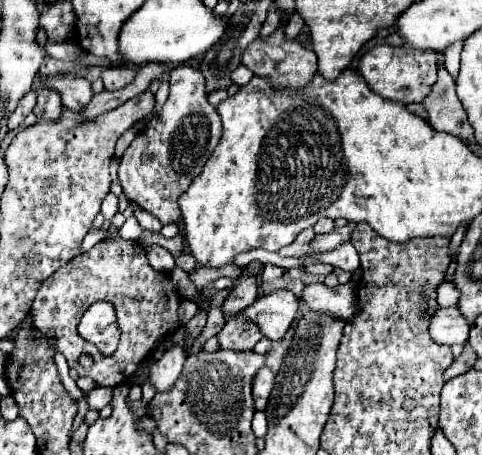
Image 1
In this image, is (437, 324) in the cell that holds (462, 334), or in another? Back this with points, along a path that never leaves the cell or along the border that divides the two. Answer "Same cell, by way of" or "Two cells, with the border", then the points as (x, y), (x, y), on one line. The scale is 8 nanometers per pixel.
Same cell, by way of (450, 333)

